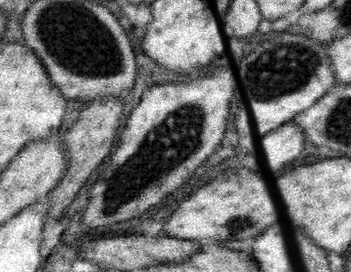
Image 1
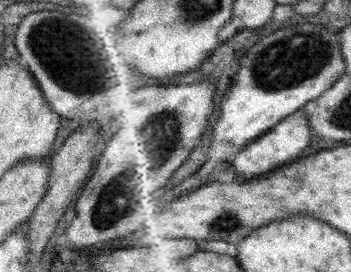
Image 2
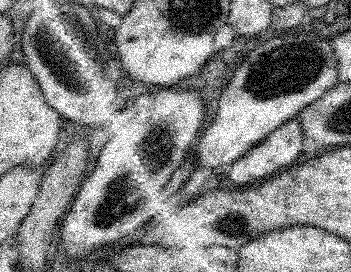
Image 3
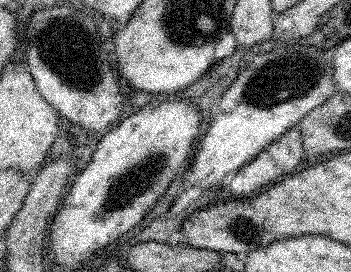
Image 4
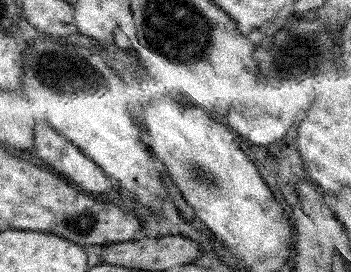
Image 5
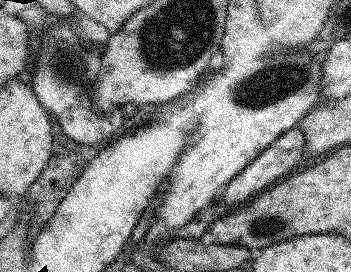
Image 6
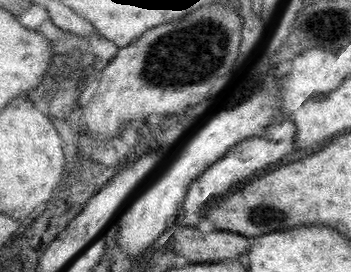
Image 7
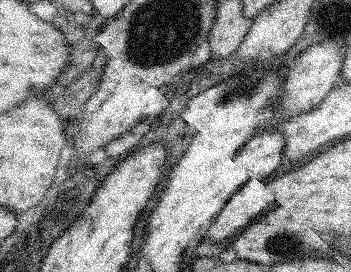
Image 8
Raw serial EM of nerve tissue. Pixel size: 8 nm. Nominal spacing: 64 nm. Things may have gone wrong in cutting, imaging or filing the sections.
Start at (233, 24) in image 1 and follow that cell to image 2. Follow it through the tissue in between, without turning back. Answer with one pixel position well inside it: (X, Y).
(256, 6)

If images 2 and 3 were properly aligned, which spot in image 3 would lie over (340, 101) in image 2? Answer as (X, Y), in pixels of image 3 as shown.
(339, 104)

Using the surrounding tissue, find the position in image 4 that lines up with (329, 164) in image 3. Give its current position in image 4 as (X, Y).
(332, 169)

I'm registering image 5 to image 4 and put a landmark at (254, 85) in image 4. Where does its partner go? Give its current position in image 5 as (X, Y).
(92, 75)

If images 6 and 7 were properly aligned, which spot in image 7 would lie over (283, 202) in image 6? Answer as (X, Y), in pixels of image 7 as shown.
(275, 189)

